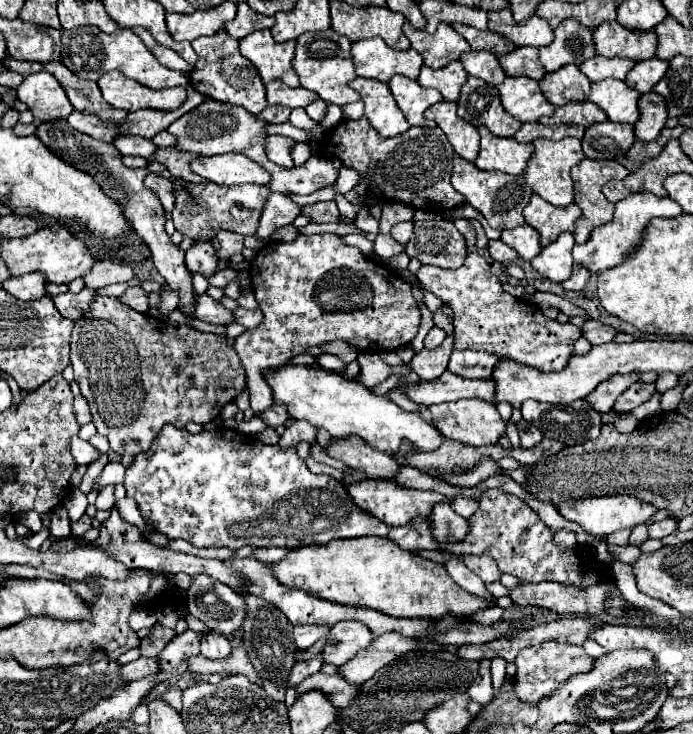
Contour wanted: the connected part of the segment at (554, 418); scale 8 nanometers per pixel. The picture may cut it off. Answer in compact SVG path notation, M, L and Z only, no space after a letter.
M528 400L520 410L524 420L534 424L544 436L556 438L566 446L594 440L602 428L602 412L596 412L586 400L576 400L570 406Z

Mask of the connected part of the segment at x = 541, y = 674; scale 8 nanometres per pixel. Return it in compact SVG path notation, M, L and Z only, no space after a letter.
M542 642L540 646L530 646L520 650L516 662L516 676L514 676L514 690L516 696L524 702L538 702L540 698L552 694L556 690L558 682L568 680L572 674L580 674L584 670L592 668L594 658L590 658L582 646L570 646L570 644L558 644L558 642Z

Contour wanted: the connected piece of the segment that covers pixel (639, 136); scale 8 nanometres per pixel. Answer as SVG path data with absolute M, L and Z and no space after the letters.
M646 92L638 100L638 110L640 110L640 118L634 124L634 136L636 136L636 140L652 142L660 134L666 118L668 118L666 102L664 102L664 98L660 98L660 94Z

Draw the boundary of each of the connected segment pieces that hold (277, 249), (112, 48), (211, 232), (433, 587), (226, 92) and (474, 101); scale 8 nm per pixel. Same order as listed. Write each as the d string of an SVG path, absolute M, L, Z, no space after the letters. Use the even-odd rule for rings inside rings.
M302 234L290 244L268 242L256 252L254 262L250 264L250 276L252 292L260 304L260 310L264 312L264 322L258 328L252 328L246 334L238 336L234 342L234 350L238 352L246 370L250 408L256 416L274 404L272 390L260 374L264 368L282 366L292 356L304 354L308 348L320 346L328 340L344 340L364 352L380 352L402 348L410 344L418 334L420 310L416 306L416 300L412 298L410 284L374 258L366 258L356 246L344 244L342 238L336 234Z
M78 26L68 32L62 32L60 48L62 48L62 58L60 58L62 64L68 66L78 78L96 82L102 74L110 70L120 70L122 74L126 74L126 78L132 78L148 88L160 90L160 88L170 88L170 86L188 86L188 80L182 72L162 66L152 56L152 52L144 46L144 42L128 28L118 28L116 32L106 34L96 26Z
M174 182L176 206L172 210L172 220L176 230L192 240L212 240L220 230L230 230L240 236L256 234L262 208L270 196L268 186L240 184L240 186L218 186L218 184L192 184Z
M362 536L328 542L324 546L294 548L286 554L284 560L274 562L274 574L288 588L300 588L310 592L312 596L330 602L340 602L346 606L368 606L396 618L442 618L446 614L464 618L476 614L478 610L492 608L492 604L486 598L468 594L464 588L456 586L456 582L452 582L450 574L444 570L442 564L420 558L414 552L406 552L396 542L379 536Z
M218 30L212 36L200 36L192 40L192 48L198 54L198 62L190 72L190 84L196 86L196 90L200 90L206 98L212 100L248 106L252 114L260 114L260 110L264 110L264 106L268 104L264 82L256 66L240 54L236 38L232 38L226 30Z
M468 76L468 82L460 88L458 116L474 126L486 126L492 134L504 138L514 136L522 126L520 120L502 108L498 88L490 86L478 76Z

